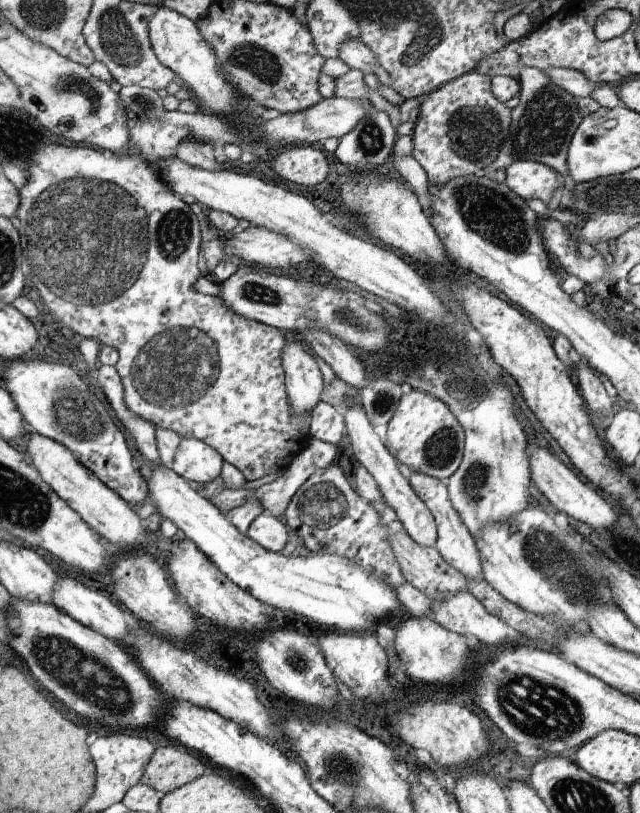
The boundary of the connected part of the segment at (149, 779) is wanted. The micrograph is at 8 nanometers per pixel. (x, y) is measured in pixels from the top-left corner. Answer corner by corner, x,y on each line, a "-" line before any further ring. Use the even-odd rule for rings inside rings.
160,746
145,769
142,782
163,793
176,790
204,775
206,764
184,748

